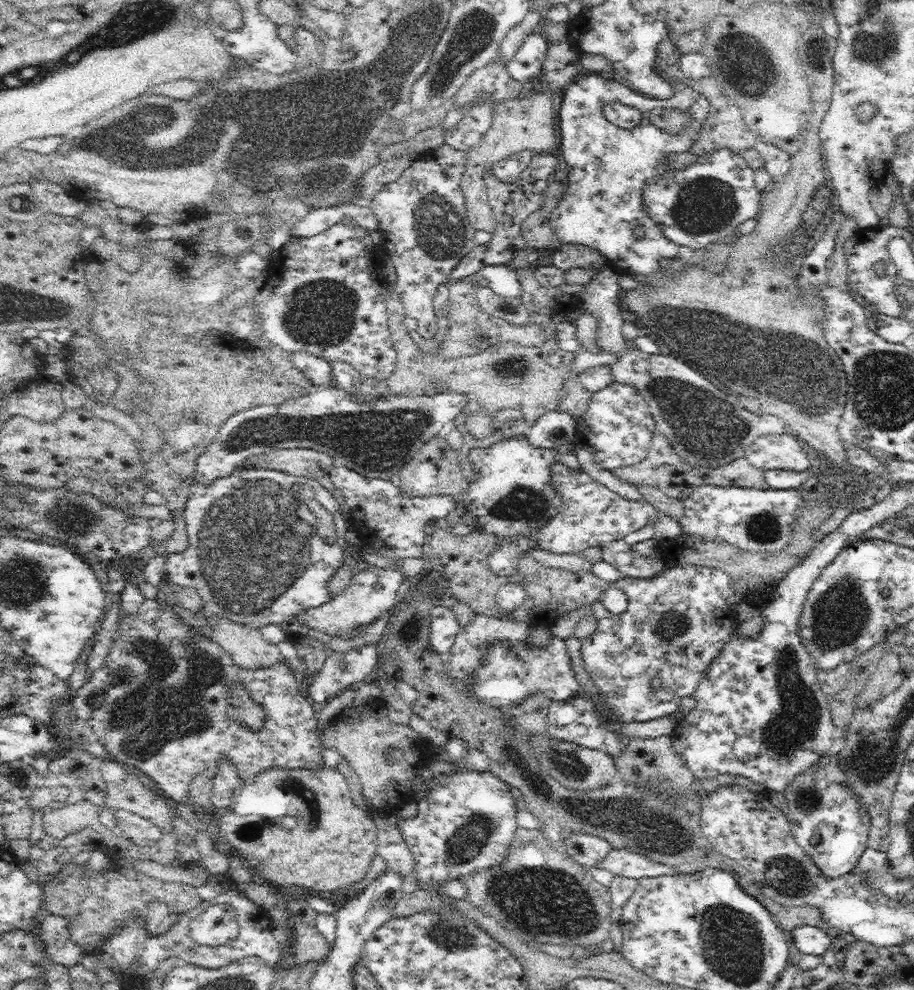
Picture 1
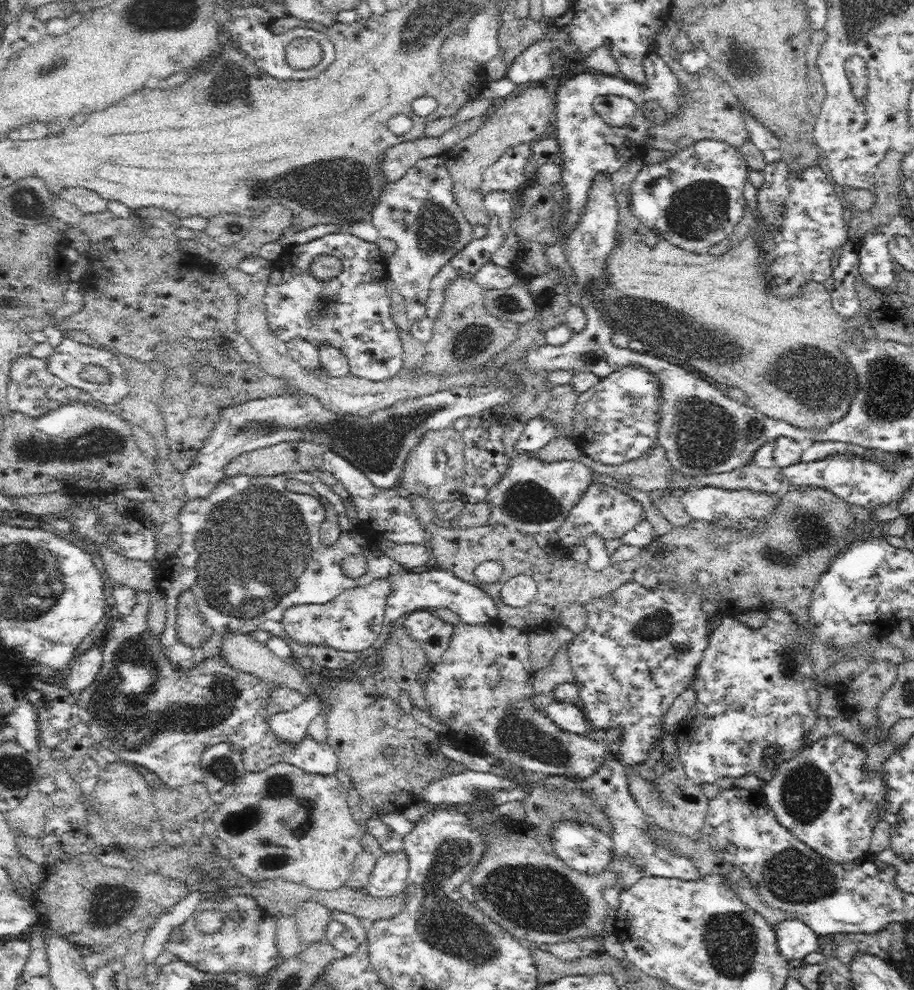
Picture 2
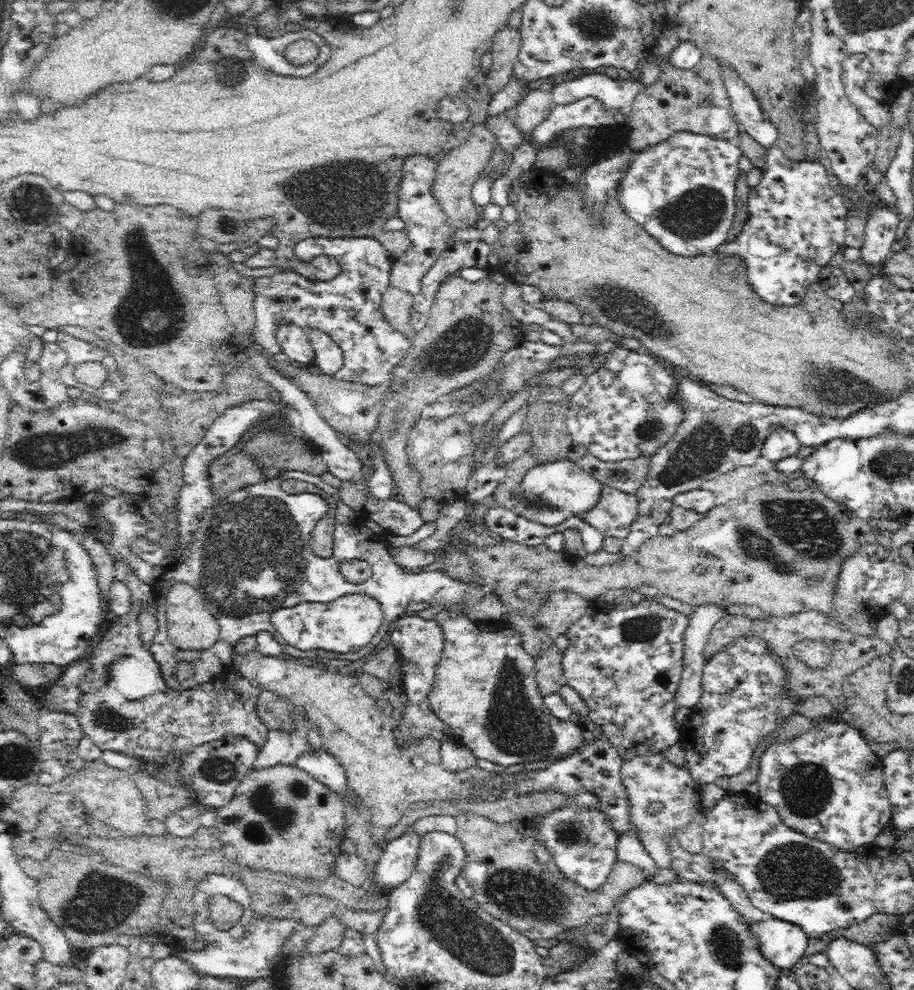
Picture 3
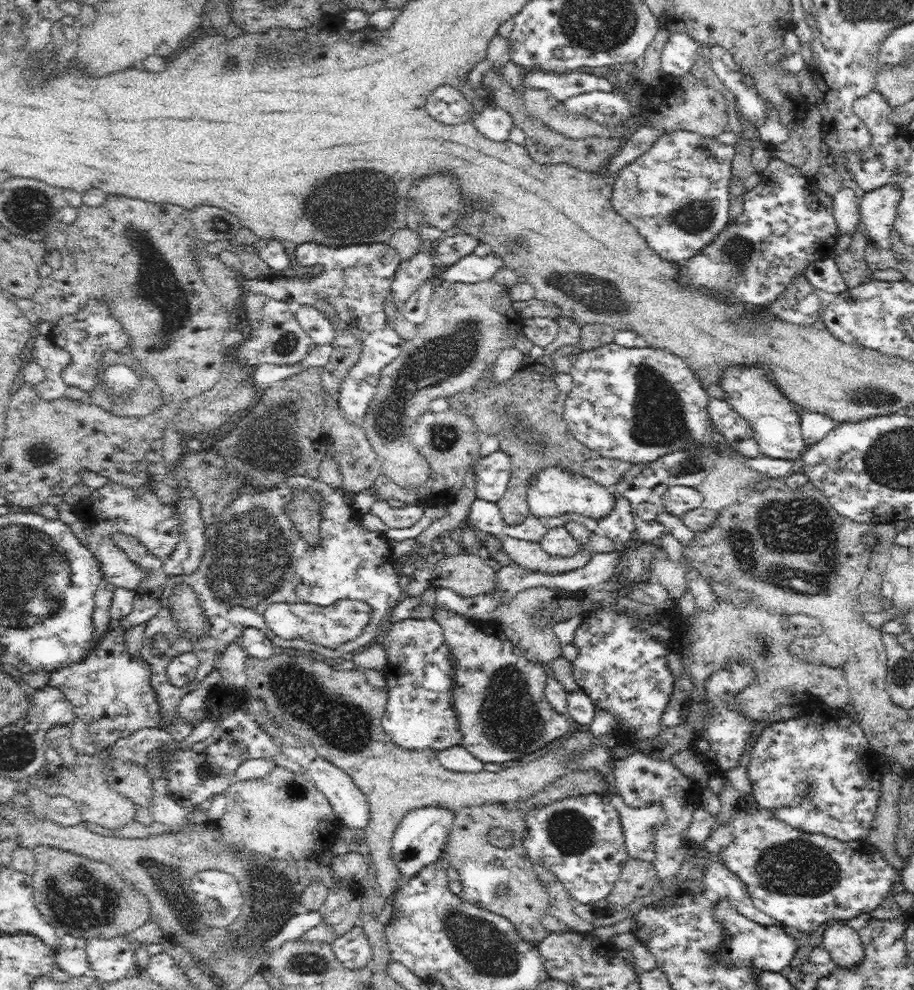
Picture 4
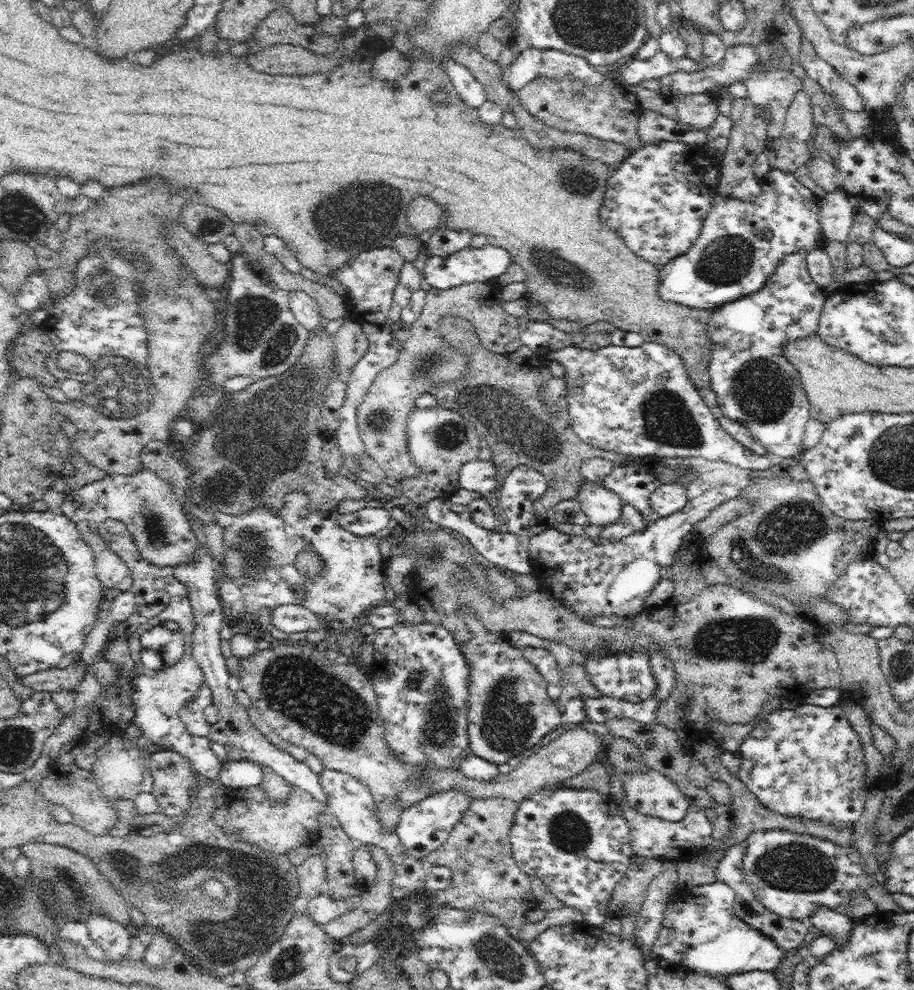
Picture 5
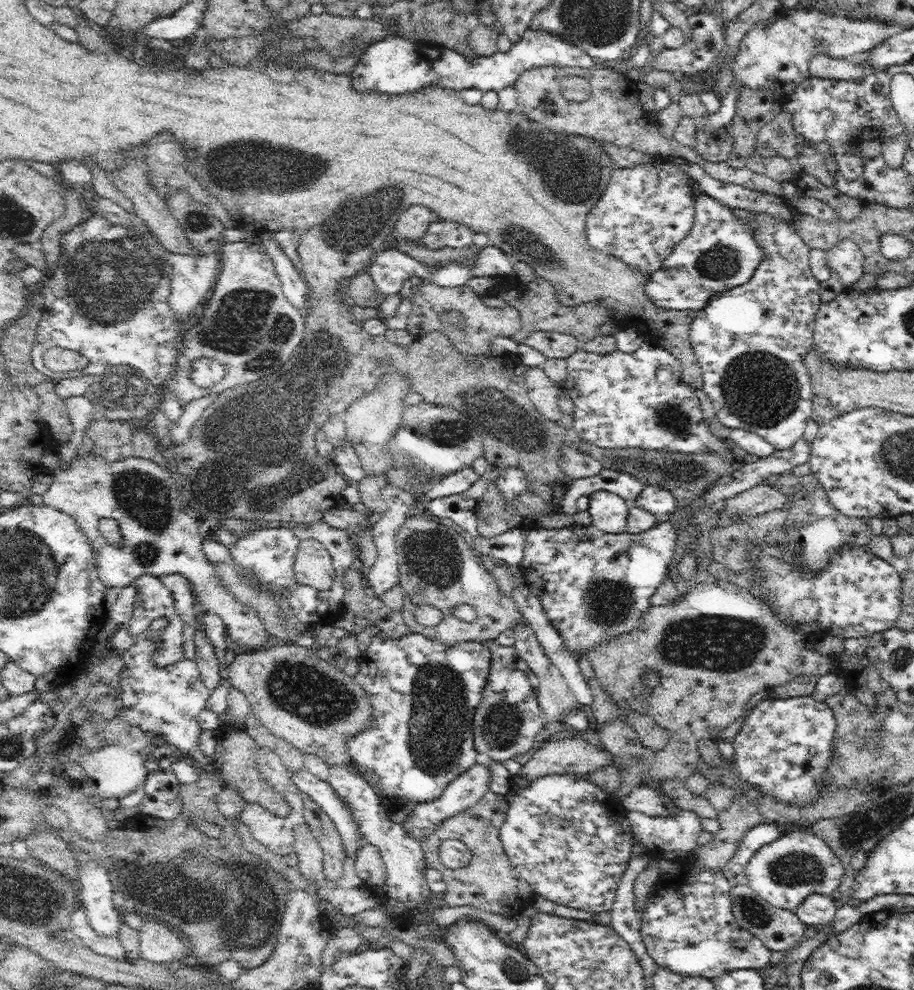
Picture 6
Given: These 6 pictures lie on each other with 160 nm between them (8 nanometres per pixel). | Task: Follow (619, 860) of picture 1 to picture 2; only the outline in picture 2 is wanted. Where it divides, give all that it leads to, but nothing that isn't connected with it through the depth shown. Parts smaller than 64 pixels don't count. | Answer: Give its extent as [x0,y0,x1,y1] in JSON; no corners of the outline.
[542,753,700,880]

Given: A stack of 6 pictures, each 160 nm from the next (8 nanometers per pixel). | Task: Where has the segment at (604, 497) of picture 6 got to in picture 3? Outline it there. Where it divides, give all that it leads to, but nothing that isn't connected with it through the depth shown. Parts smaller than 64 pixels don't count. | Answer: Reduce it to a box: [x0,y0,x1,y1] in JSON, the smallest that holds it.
[510,460,603,525]

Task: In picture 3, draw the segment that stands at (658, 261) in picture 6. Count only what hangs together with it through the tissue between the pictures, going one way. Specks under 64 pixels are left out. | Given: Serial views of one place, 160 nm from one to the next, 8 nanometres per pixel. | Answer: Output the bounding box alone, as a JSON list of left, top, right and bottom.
[614,132,742,257]

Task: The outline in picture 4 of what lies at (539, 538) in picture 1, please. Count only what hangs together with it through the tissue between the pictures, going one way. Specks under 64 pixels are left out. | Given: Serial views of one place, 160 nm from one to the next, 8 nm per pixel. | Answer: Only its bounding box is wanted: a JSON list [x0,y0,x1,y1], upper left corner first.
[597,496,636,549]

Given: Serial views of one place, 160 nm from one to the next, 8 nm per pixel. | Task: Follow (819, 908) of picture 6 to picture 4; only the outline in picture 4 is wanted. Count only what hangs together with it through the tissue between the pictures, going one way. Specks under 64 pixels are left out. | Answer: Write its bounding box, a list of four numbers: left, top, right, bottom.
[822,922,864,968]

